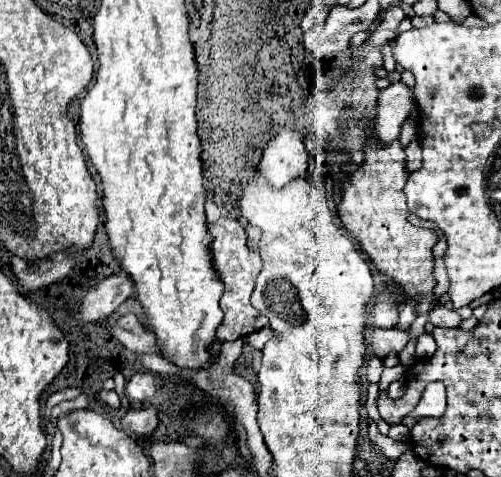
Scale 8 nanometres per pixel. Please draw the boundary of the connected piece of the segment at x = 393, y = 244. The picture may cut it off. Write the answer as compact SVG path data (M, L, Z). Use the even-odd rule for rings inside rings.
M373 132L367 136L365 140L365 162L355 168L355 166L345 166L347 172L349 172L349 180L341 184L343 188L343 196L341 196L341 202L339 202L339 218L343 222L343 226L347 228L349 236L355 238L361 246L361 250L365 254L369 254L369 260L375 264L375 268L389 276L389 280L393 284L397 284L403 292L403 296L407 300L415 300L417 306L417 314L425 314L425 312L431 312L433 308L439 306L439 298L435 298L435 276L433 276L433 246L437 244L437 234L435 230L427 230L427 228L417 228L417 226L411 226L407 222L407 216L409 216L409 208L407 208L407 200L405 200L405 182L407 182L407 170L405 170L405 150L401 148L399 140L391 142L389 146L381 146L379 140L373 136Z

